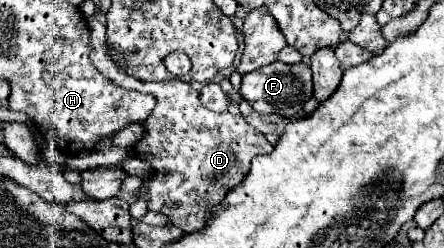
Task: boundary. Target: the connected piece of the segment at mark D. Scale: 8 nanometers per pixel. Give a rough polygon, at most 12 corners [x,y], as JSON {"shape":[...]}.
{"shape":[[88,20],[92,64],[156,96],[132,148],[148,208],[198,232],[274,146],[190,82],[140,82]]}

